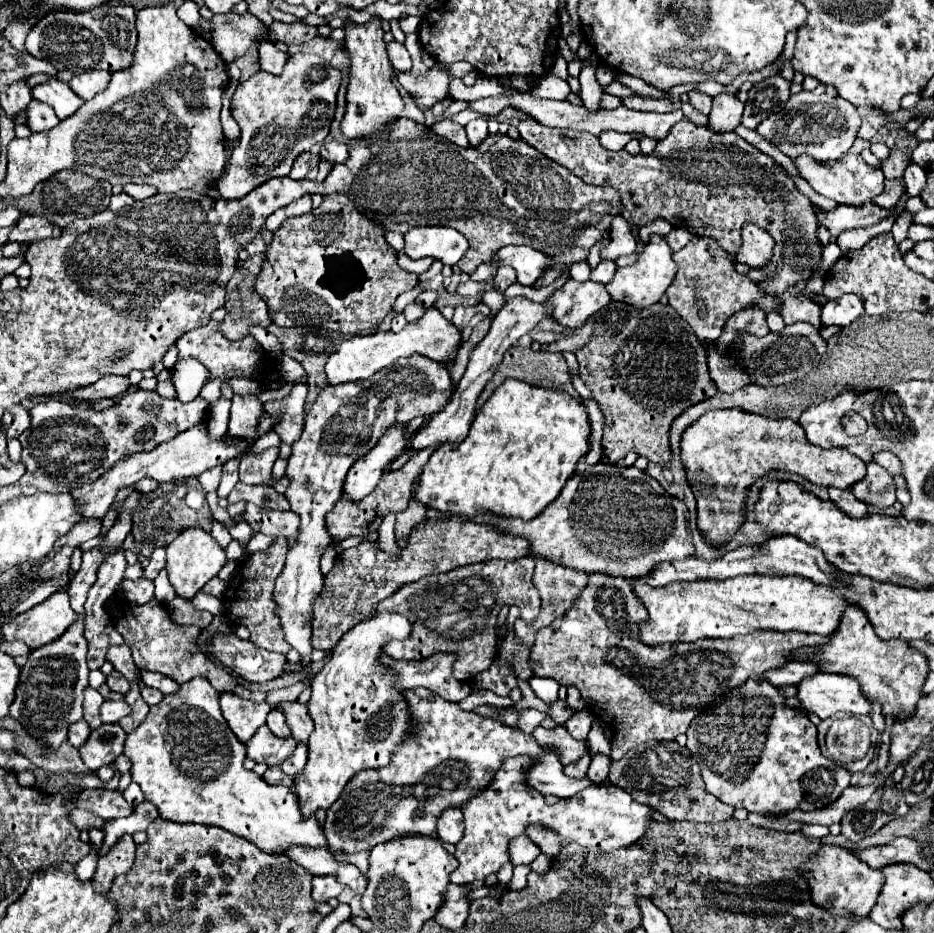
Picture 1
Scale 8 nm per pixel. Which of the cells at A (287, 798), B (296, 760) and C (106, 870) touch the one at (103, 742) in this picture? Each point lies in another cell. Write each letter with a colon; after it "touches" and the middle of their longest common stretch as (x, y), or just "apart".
A: touches (124, 743)
B: apart
C: apart

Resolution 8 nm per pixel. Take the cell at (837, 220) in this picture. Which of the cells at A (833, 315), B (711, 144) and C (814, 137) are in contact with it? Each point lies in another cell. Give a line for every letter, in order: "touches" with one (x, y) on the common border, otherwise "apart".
A: apart
B: touches (814, 219)
C: apart

